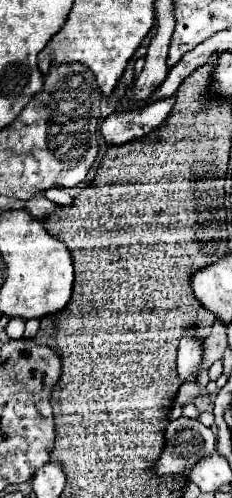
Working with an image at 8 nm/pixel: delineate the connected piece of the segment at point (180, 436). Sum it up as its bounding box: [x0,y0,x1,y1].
[152,416,216,480]

